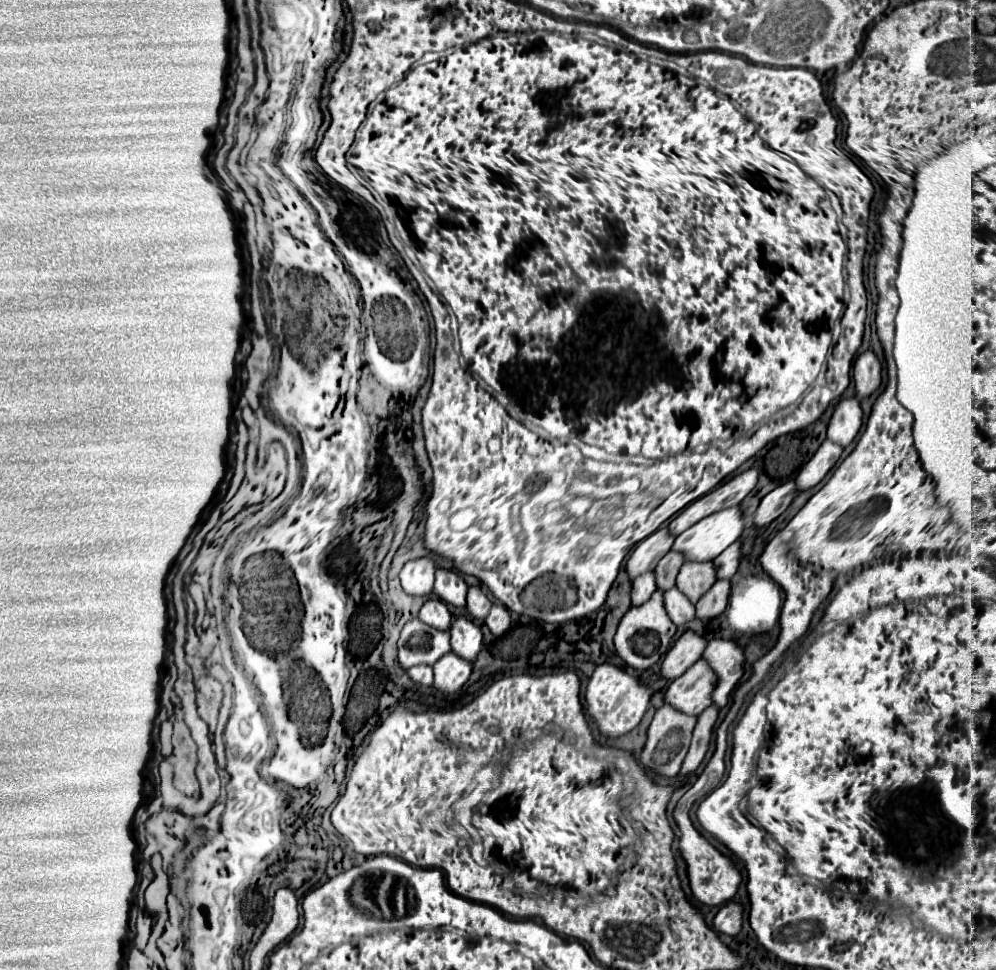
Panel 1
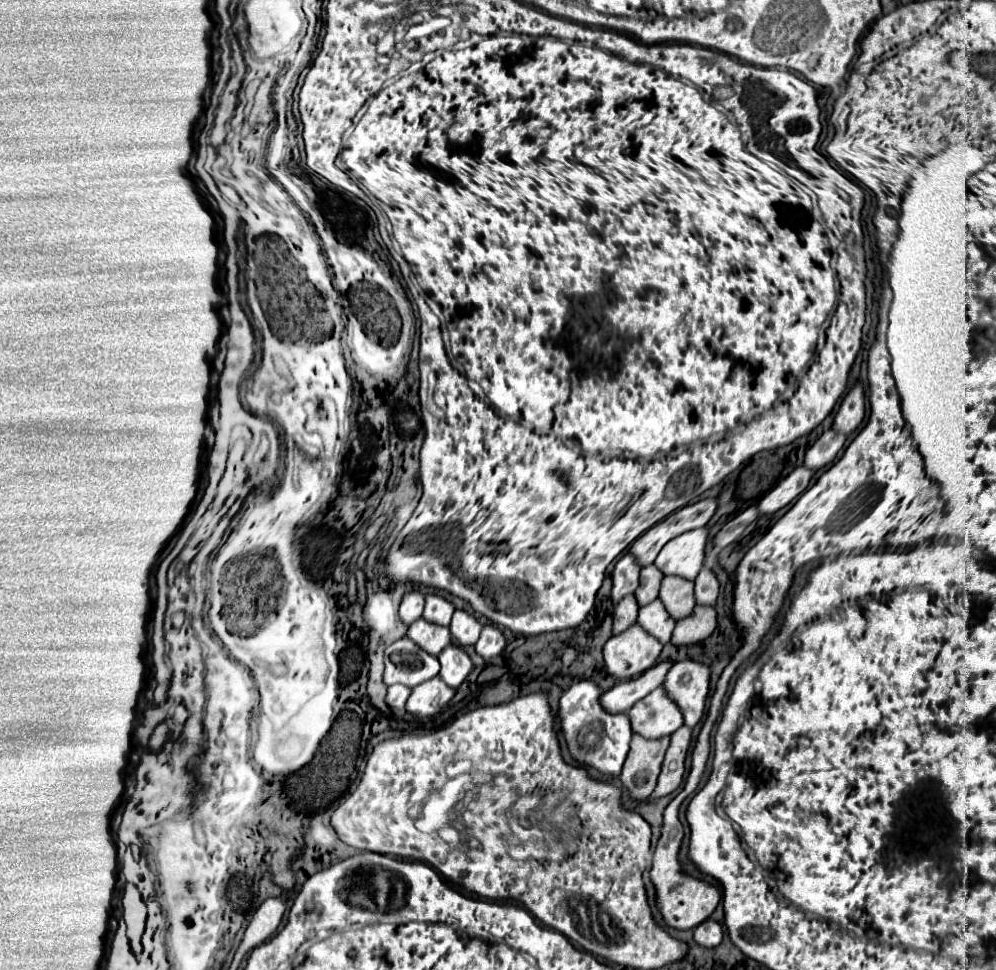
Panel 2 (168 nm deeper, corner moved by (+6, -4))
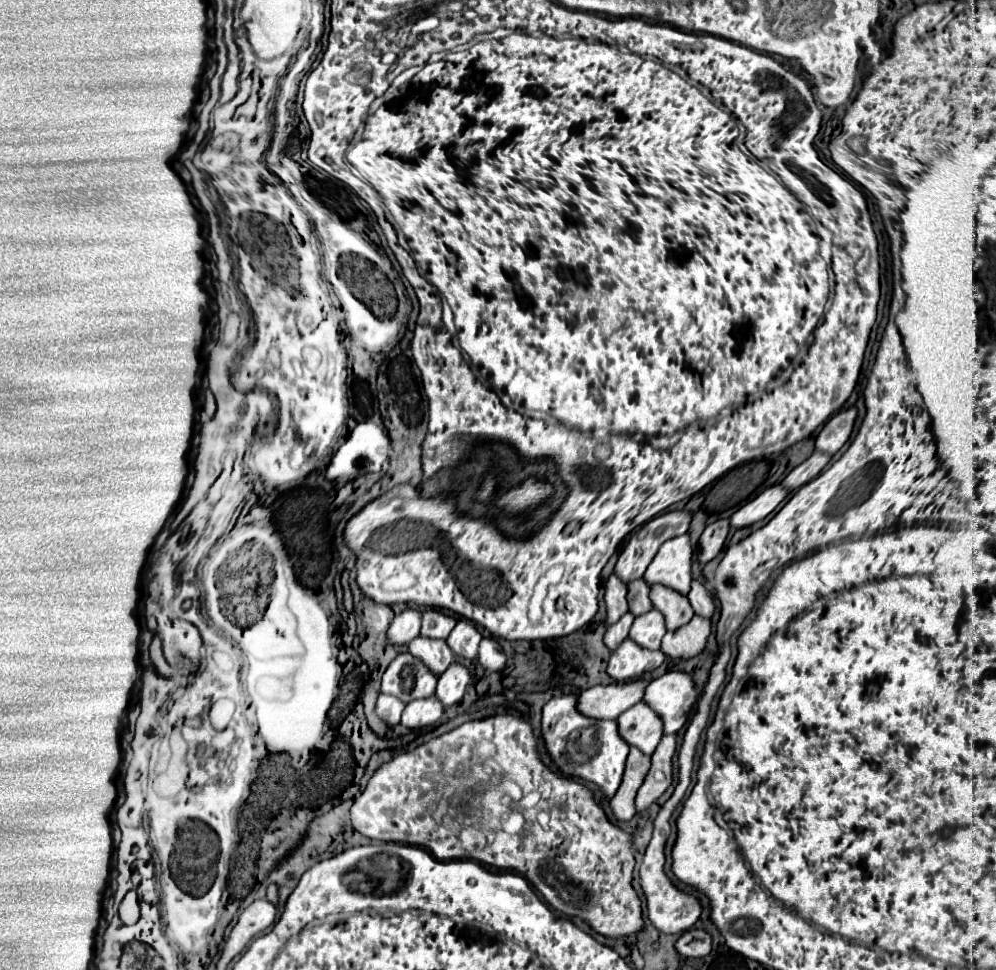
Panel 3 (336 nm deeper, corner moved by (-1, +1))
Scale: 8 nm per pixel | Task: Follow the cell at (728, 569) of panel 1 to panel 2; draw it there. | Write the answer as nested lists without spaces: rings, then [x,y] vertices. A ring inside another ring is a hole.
[[[702,569],[694,579],[694,599],[696,605],[714,605],[718,597],[718,579],[712,571]]]

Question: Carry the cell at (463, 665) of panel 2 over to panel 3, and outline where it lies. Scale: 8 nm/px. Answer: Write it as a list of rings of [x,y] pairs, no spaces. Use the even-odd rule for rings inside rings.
[[[453,662],[441,676],[437,682],[437,692],[435,696],[441,700],[441,704],[447,708],[455,702],[459,702],[465,694],[465,688],[469,684],[471,676],[469,676],[469,668],[463,664]]]

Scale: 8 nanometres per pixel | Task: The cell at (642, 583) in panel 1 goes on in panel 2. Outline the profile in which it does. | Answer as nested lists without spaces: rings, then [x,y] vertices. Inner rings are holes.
[[[634,595],[624,597],[616,609],[614,609],[614,629],[612,635],[618,635],[622,631],[626,631],[630,625],[636,623],[636,615],[638,615],[638,603],[634,599]]]

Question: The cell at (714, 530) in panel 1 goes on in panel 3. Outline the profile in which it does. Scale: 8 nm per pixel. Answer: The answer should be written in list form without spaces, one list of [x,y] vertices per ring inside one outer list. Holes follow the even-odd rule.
[[[689,534],[677,536],[667,540],[649,568],[645,570],[643,578],[647,584],[663,584],[669,586],[681,594],[689,592],[691,584],[691,566],[693,566],[693,546]]]

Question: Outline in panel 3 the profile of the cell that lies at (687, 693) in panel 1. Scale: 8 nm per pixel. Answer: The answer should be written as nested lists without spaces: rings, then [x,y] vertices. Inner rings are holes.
[[[645,702],[635,704],[617,718],[619,732],[629,746],[637,746],[643,754],[653,754],[663,738],[663,718],[655,716],[655,710]]]

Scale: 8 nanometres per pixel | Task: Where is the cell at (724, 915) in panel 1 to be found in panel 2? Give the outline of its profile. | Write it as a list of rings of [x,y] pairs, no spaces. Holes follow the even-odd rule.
[[[706,919],[704,923],[700,923],[700,925],[694,929],[692,939],[694,939],[698,945],[708,947],[708,949],[710,949],[710,947],[720,945],[722,935],[724,935],[722,925],[720,925],[720,923],[716,923],[716,921],[712,921],[712,919]]]

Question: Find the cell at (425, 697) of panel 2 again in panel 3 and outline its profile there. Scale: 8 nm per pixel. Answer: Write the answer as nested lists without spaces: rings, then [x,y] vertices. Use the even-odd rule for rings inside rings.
[[[417,698],[415,702],[407,704],[401,716],[401,724],[407,728],[425,728],[437,722],[443,714],[443,704],[437,698]]]

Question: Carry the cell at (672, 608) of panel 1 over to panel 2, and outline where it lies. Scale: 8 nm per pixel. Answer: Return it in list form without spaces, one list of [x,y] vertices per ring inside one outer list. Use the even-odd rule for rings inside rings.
[[[652,601],[644,607],[638,609],[638,619],[636,623],[652,637],[656,637],[660,643],[668,643],[672,629],[676,625],[674,619],[668,619],[668,611],[664,611],[664,607],[660,607],[660,601]]]

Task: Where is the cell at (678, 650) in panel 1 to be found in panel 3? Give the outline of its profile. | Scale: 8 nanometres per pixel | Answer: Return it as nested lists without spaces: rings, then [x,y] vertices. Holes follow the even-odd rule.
[[[633,680],[593,686],[579,694],[579,712],[597,720],[617,720],[619,714],[643,700],[643,688],[649,684],[651,680]]]

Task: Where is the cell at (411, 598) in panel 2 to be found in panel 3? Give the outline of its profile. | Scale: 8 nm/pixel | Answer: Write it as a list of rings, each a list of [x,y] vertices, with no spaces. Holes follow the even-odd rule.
[[[403,610],[391,622],[387,630],[387,638],[391,644],[409,644],[421,630],[421,612],[419,610]]]

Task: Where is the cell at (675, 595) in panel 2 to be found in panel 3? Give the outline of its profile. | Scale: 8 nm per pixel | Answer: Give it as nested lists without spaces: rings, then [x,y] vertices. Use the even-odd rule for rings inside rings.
[[[653,586],[651,602],[657,610],[663,612],[667,630],[677,630],[695,616],[687,596],[675,594],[675,590],[667,590],[667,586]]]

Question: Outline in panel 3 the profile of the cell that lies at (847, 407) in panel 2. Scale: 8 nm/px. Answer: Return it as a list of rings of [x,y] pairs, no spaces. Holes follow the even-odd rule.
[[[849,408],[847,412],[839,412],[831,416],[825,428],[819,432],[815,440],[815,448],[835,454],[849,440],[855,426],[855,418],[857,418],[857,408]]]

